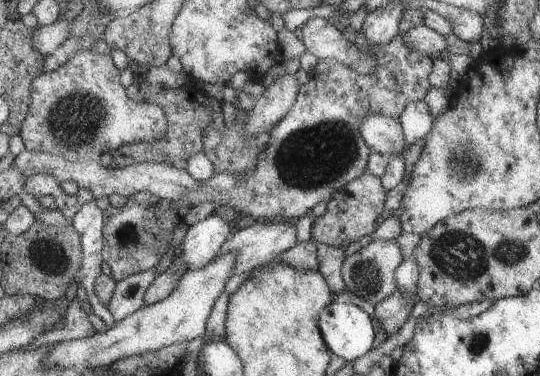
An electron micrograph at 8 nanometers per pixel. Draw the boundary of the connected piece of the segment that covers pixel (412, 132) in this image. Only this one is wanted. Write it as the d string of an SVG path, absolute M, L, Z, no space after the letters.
M412 102L407 106L399 120L400 126L403 126L407 149L430 133L434 120L426 102Z

